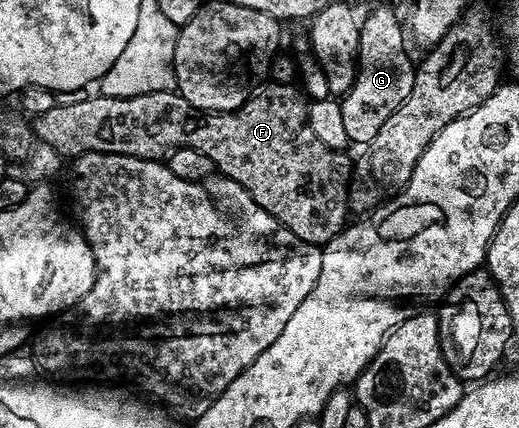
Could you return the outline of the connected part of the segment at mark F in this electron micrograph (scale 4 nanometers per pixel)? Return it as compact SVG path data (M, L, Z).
M267 83L261 93L250 95L243 106L234 112L203 112L191 106L180 92L152 92L119 98L104 94L91 94L85 102L71 106L56 105L47 114L32 121L34 137L41 140L53 152L76 158L88 152L123 154L144 160L157 160L174 148L199 150L211 158L214 169L229 180L239 182L247 194L267 214L271 214L287 230L308 244L324 246L346 227L349 211L349 180L353 177L353 165L344 151L329 149L312 133L308 124L307 100L292 83Z

